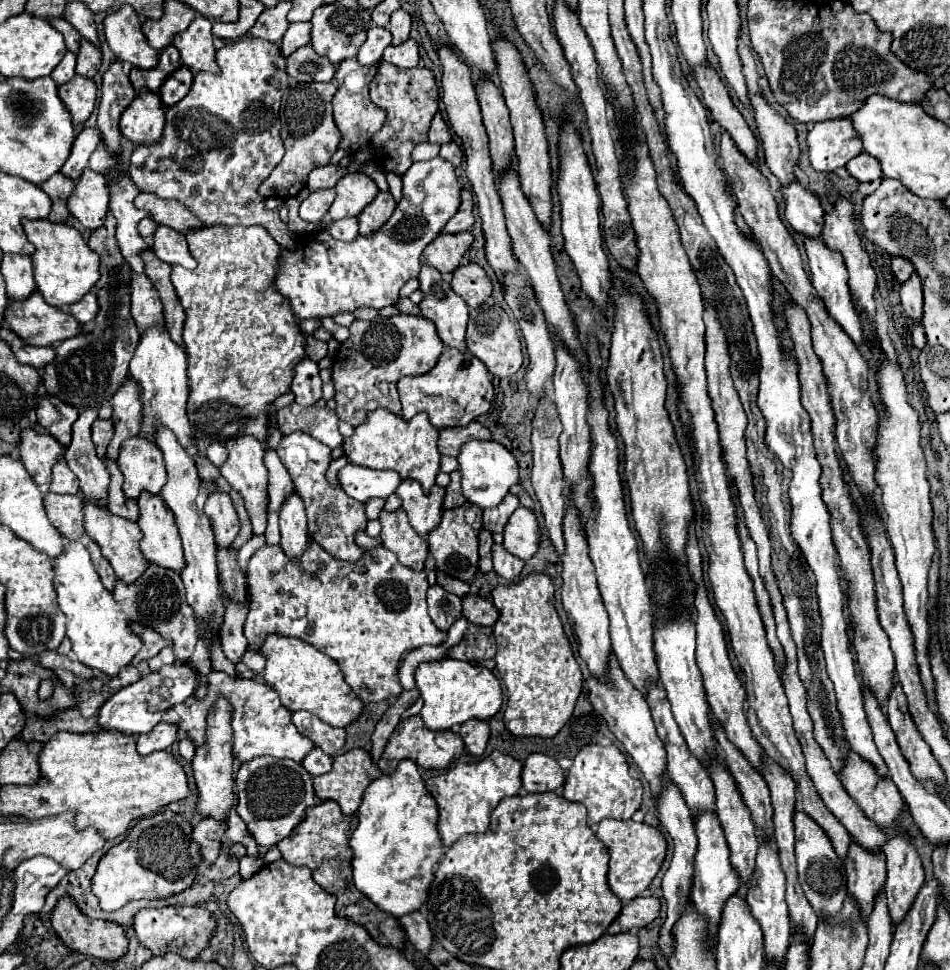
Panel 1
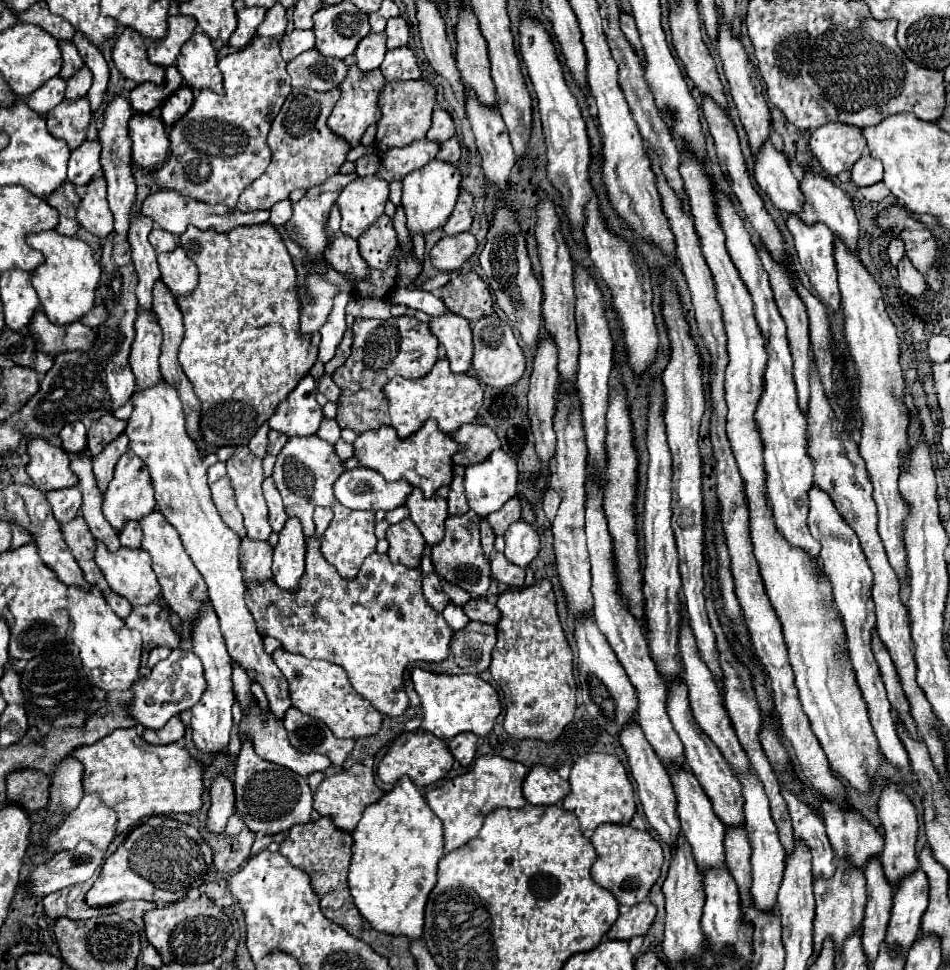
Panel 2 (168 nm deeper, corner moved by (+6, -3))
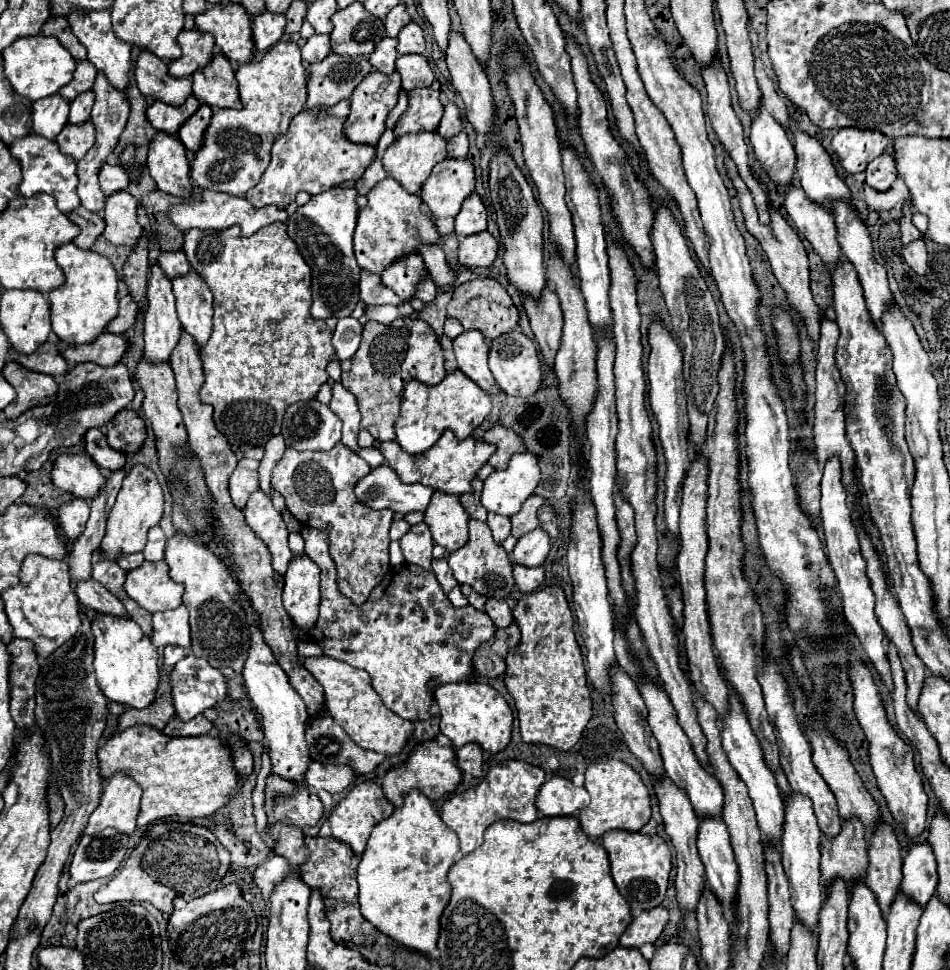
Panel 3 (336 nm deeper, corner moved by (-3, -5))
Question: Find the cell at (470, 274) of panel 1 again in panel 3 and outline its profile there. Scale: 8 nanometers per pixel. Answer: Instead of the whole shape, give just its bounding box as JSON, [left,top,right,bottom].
[448,277,518,341]

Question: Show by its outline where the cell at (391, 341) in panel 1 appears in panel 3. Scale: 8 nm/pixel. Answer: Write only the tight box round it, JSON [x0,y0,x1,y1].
[342,317,446,441]

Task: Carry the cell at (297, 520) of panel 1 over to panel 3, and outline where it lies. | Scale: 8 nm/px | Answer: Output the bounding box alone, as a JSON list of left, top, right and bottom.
[284,553,320,639]

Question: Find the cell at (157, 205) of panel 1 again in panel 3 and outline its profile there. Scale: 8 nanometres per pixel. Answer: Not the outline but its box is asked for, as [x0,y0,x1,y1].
[168,191,288,233]

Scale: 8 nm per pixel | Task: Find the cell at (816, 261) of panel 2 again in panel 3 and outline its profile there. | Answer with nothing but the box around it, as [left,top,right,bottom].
[784,185,840,271]

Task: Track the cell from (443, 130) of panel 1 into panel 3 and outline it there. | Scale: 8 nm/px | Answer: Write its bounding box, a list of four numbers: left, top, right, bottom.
[438,103,462,139]

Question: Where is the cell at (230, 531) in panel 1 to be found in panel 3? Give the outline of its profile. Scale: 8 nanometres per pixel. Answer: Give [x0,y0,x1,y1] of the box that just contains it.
[228,469,258,511]

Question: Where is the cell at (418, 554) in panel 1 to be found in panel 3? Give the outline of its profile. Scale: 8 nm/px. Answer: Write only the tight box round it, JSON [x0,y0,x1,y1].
[400,523,432,569]

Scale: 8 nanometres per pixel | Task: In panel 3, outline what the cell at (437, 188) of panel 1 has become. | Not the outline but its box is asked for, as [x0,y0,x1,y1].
[420,159,474,219]

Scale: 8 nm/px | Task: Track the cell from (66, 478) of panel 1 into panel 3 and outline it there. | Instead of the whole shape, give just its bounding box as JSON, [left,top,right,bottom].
[58,497,90,541]

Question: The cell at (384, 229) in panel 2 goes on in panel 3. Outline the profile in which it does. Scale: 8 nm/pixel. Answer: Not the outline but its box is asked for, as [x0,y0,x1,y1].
[380,253,426,301]

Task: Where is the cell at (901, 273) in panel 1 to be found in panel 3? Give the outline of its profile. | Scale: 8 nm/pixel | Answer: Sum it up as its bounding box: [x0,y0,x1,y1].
[900,201,922,245]

